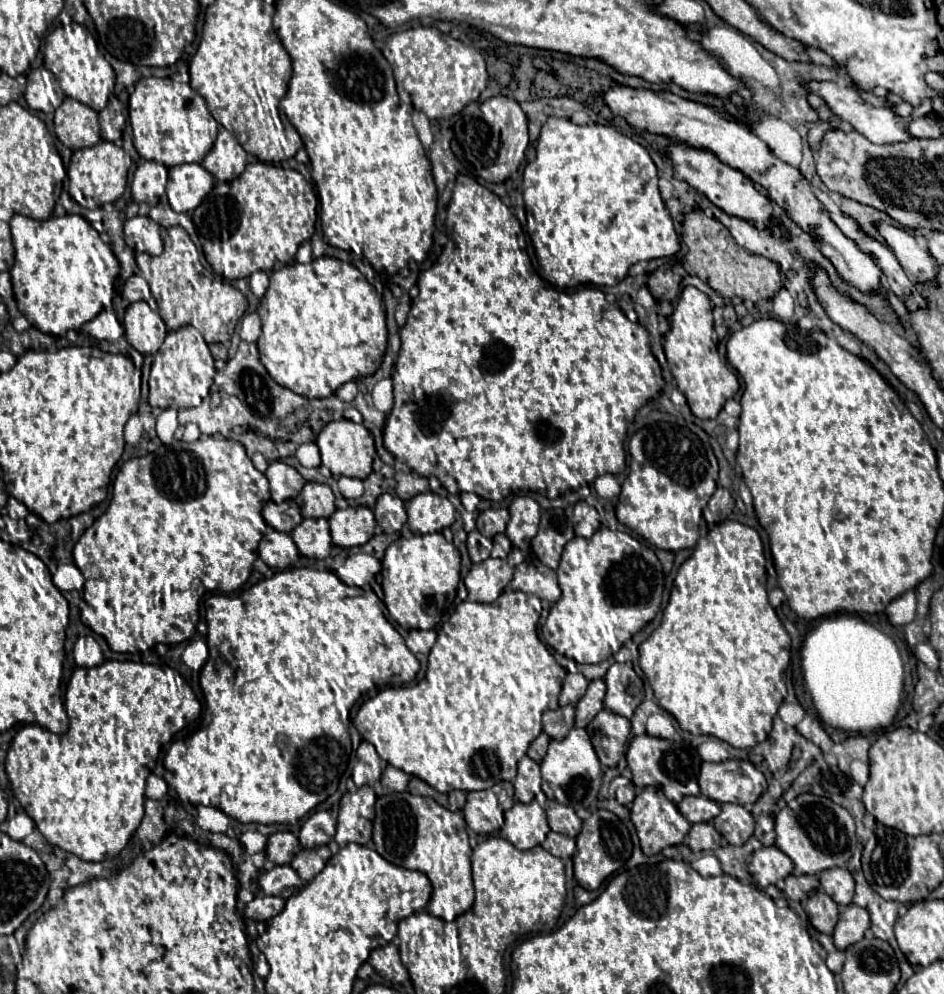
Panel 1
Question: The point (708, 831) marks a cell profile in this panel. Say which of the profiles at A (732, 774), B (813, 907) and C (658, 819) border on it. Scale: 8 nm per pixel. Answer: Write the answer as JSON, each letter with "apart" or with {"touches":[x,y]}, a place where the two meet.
{"A":"apart","B":"apart","C":{"touches":[687,834]}}

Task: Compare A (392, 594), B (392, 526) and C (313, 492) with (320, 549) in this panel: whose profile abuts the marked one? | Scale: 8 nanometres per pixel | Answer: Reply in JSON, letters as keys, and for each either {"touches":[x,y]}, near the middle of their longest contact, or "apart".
{"A":"apart","B":"apart","C":{"touches":[316,518]}}

